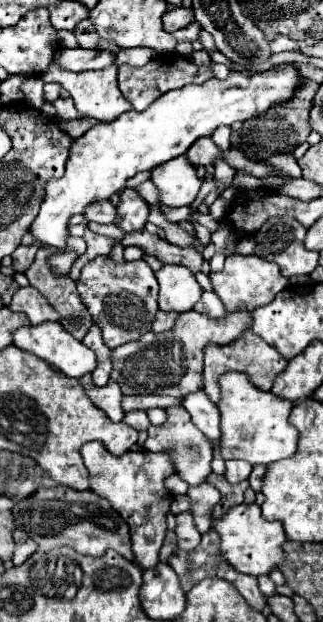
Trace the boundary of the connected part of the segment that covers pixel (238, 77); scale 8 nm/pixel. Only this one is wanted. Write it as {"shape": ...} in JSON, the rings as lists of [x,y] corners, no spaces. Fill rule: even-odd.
{"shape":[[[284,63],[254,75],[230,71],[224,81],[212,77],[202,85],[186,85],[182,89],[168,91],[142,113],[128,111],[112,123],[92,127],[80,139],[74,139],[64,177],[50,179],[46,183],[44,203],[40,205],[40,213],[30,231],[36,235],[38,243],[62,249],[68,239],[70,217],[82,213],[86,205],[110,199],[114,193],[124,189],[124,183],[136,173],[152,171],[156,165],[184,155],[194,141],[212,137],[220,125],[232,127],[232,123],[262,117],[270,107],[290,101],[300,83],[302,75],[292,63]]]}

